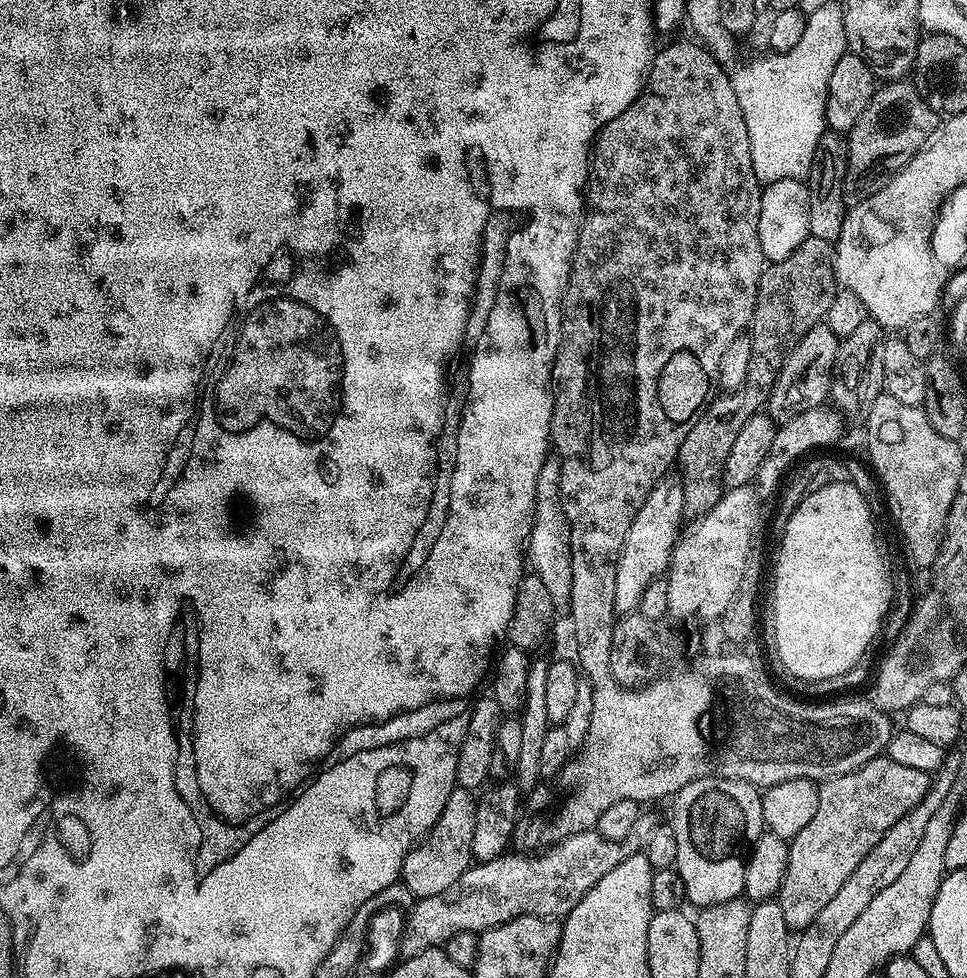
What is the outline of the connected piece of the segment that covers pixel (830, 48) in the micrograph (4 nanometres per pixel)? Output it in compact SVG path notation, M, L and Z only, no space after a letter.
M843 3L820 4L813 12L807 13L805 33L793 49L760 56L731 73L734 94L738 96L738 106L742 108L746 134L749 135L754 174L760 179L761 185L767 186L782 178L804 180L807 177L810 162L814 162L814 146L818 146L818 138L822 138L826 131L824 115L826 94L830 90L830 73L847 47Z

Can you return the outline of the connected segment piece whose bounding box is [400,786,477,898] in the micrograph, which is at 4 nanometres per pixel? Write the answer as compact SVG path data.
M453 788L446 798L446 806L442 806L442 814L438 814L438 822L434 822L427 836L404 859L400 880L411 890L413 897L442 894L442 890L454 886L454 882L458 882L458 878L462 878L462 874L472 867L476 802L477 797L469 789Z

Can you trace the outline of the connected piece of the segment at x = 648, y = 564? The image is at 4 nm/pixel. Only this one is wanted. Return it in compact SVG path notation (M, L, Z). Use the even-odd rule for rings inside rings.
M661 482L654 490L650 490L638 514L634 514L634 522L630 522L626 542L622 542L622 554L618 558L618 578L614 578L614 610L617 614L637 611L646 588L655 580L661 579L672 563L672 550L682 535L680 516L685 511L679 483L668 483Z

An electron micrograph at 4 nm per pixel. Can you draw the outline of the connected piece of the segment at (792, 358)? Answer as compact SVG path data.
M821 322L813 326L794 345L780 371L777 372L772 392L768 395L766 411L777 425L790 422L790 418L806 410L821 407L829 399L832 390L832 371L836 368L840 341L841 337L836 336L834 330L830 330L827 324Z

